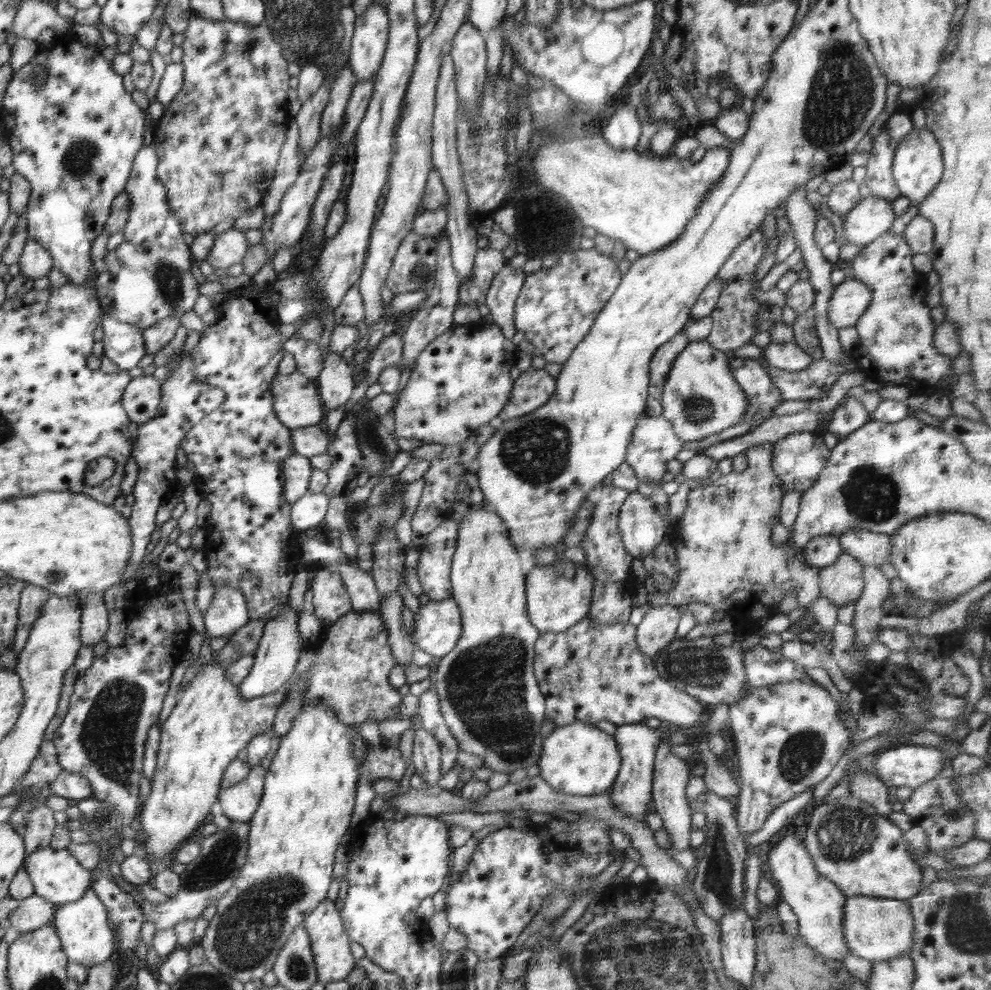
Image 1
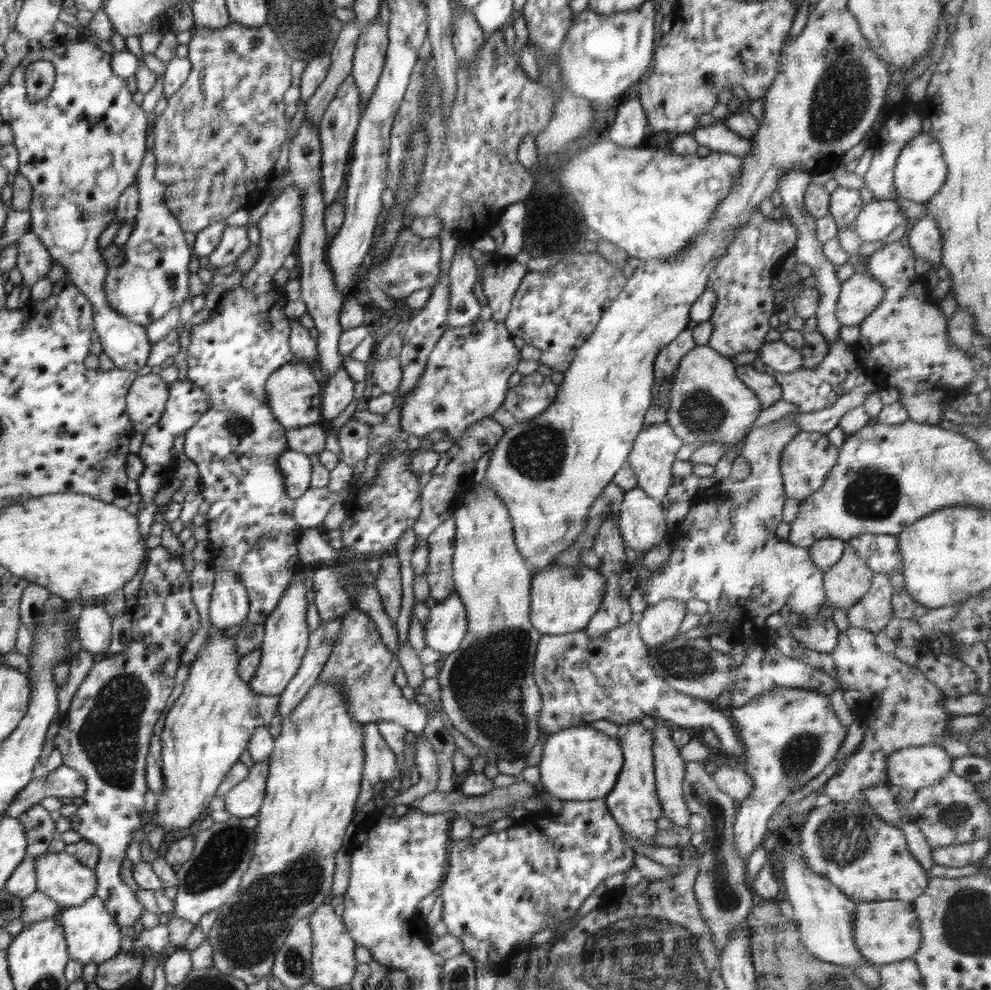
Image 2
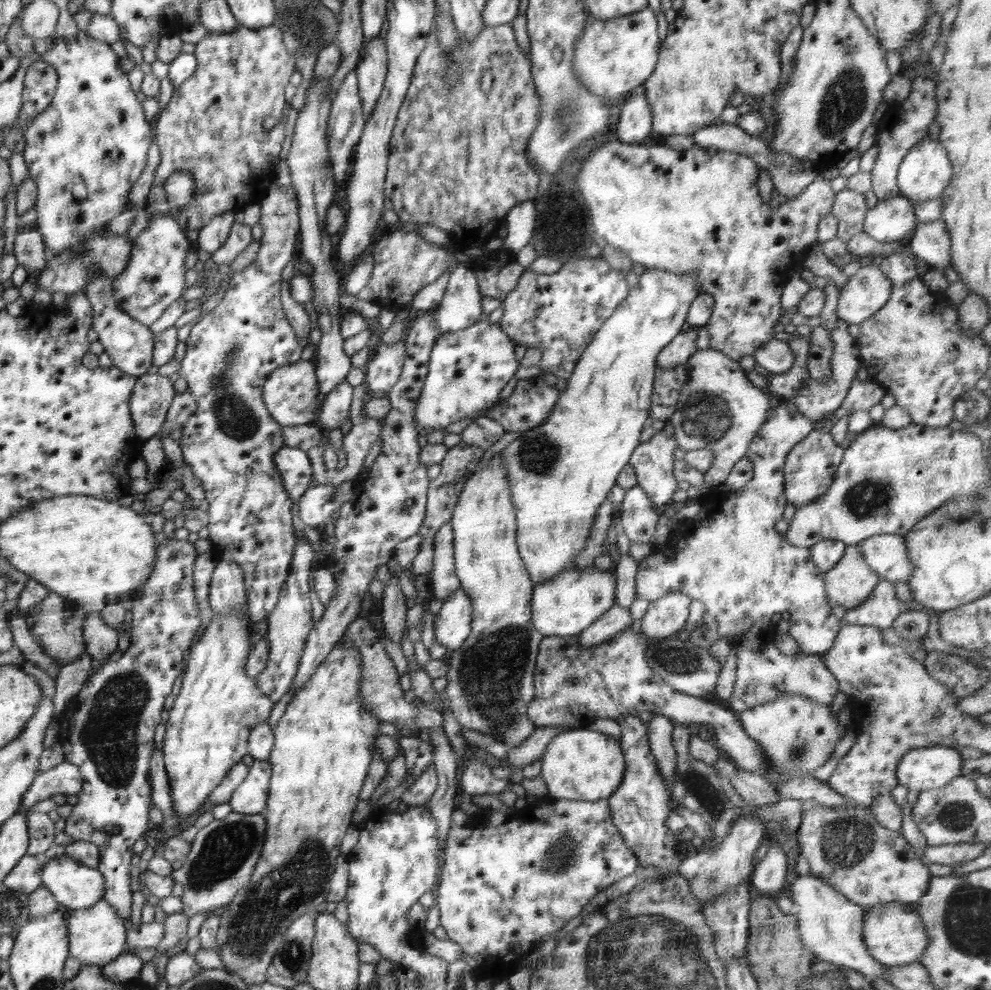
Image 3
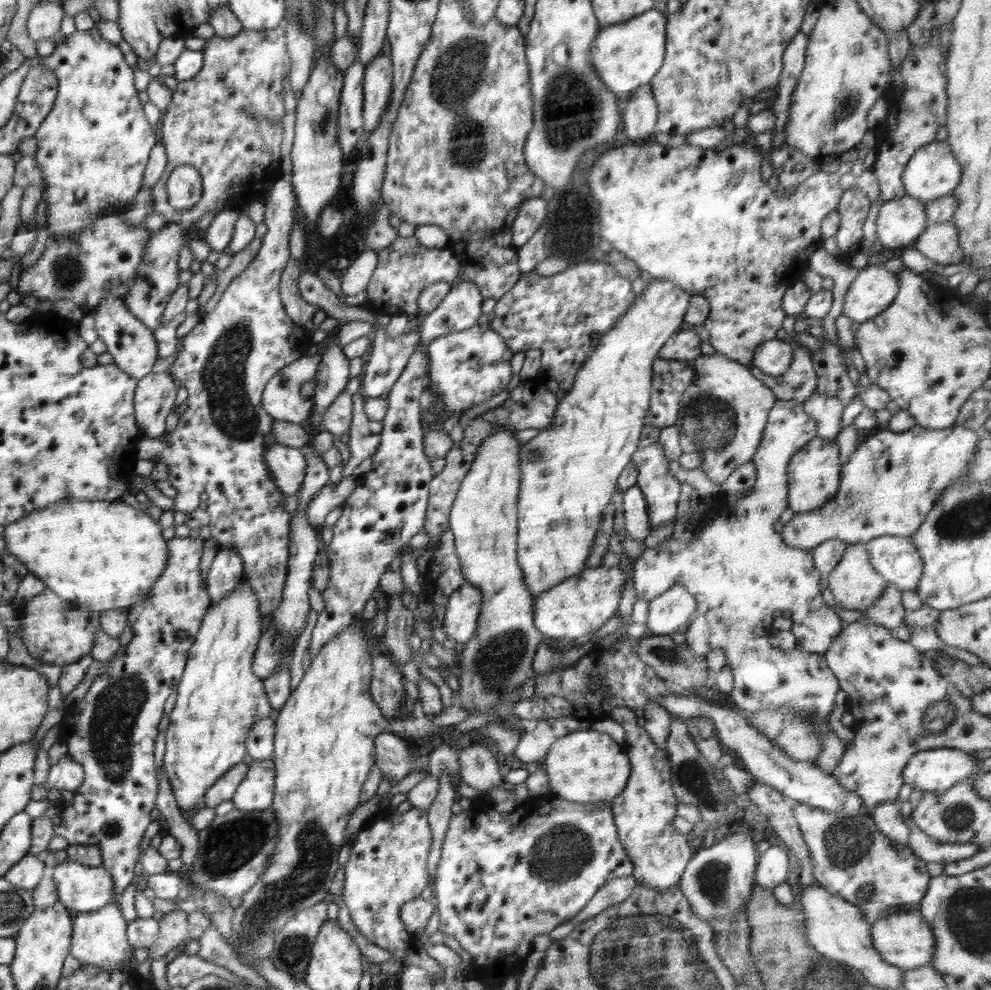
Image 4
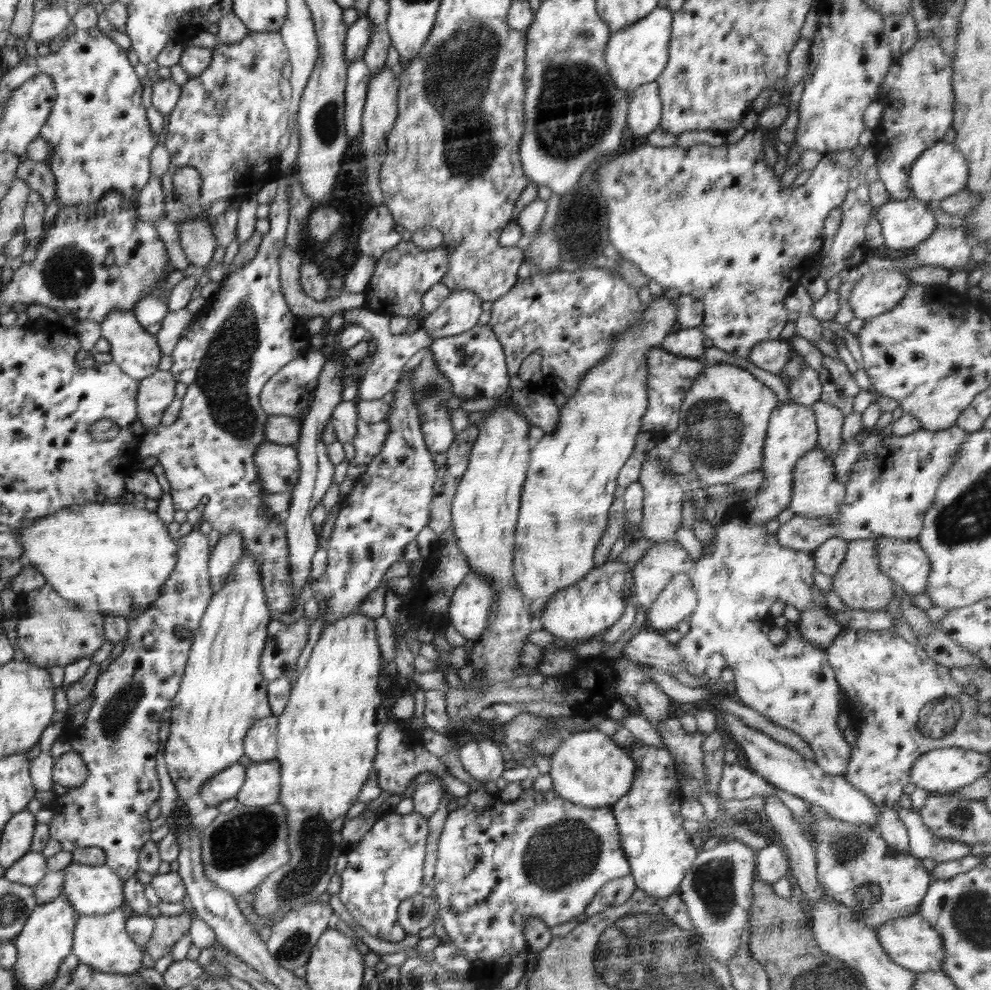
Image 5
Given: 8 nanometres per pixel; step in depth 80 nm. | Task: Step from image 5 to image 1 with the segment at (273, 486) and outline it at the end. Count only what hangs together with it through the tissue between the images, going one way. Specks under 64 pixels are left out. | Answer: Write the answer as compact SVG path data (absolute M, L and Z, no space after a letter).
M293 453L284 461L282 474L284 475L284 500L292 504L306 495L313 468L310 459L301 454Z

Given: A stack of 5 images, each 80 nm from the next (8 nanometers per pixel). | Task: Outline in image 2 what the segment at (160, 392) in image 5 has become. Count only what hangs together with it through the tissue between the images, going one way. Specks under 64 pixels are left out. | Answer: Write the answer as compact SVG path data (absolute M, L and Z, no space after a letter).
M148 373L134 380L125 398L135 431L143 433L161 419L168 400L168 383L160 375Z

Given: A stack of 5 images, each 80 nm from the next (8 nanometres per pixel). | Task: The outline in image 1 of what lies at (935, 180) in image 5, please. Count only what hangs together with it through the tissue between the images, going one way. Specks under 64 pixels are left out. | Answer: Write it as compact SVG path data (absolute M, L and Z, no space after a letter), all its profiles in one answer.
M925 126L914 129L898 143L892 163L893 179L902 196L921 203L933 192L944 172L942 149L936 137Z

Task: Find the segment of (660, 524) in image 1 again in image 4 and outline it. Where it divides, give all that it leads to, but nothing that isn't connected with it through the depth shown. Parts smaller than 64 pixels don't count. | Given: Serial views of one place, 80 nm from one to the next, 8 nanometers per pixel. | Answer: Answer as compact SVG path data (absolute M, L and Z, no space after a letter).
M637 485L628 488L623 494L624 512L622 514L624 515L625 534L634 540L643 541L651 531L644 494Z

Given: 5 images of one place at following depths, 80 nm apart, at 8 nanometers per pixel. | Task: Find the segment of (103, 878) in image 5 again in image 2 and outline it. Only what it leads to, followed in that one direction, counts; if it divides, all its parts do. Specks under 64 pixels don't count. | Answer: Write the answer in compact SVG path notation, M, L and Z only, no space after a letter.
M65 850L37 857L37 890L46 893L61 908L78 906L97 892L97 875Z

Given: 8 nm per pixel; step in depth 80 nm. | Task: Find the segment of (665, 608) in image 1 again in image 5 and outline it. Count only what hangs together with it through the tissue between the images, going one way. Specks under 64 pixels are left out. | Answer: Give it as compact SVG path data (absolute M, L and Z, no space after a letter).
M685 572L675 574L667 584L667 587L660 592L656 600L647 609L646 627L664 633L676 629L678 624L688 618L697 609L697 594L692 588L690 579Z

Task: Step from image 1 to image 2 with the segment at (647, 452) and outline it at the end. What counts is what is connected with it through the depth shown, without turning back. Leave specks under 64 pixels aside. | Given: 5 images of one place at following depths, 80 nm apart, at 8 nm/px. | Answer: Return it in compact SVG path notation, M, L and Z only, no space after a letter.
M667 422L642 427L637 439L633 442L626 463L635 472L637 487L651 498L662 500L667 497L668 488L674 486L671 471L672 462L675 460L676 452L685 450L685 447L685 442L673 433L673 428Z

